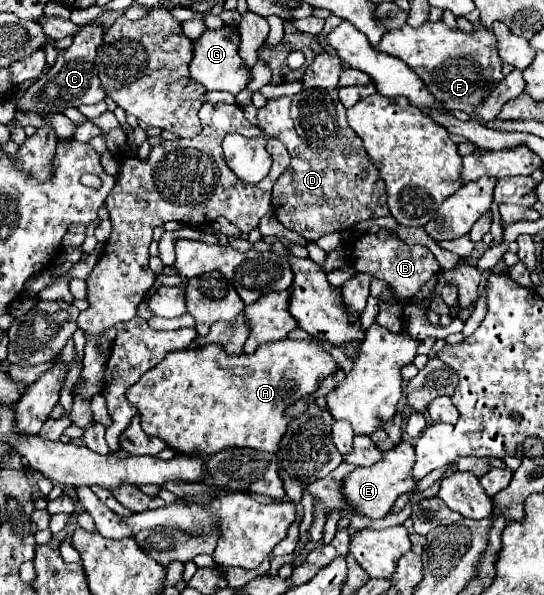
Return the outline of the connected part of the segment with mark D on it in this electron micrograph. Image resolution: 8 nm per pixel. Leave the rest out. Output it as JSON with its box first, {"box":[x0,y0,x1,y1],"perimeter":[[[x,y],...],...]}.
{"box":[257,88,389,242],"perimeter":[[[309,88],[309,90],[301,90],[295,96],[271,98],[263,108],[259,108],[257,120],[259,120],[257,126],[267,136],[279,138],[291,156],[289,168],[281,174],[281,178],[273,186],[273,200],[271,200],[273,212],[285,228],[295,230],[307,242],[315,242],[323,234],[343,232],[351,228],[355,222],[389,214],[385,202],[387,192],[383,180],[379,178],[379,170],[367,156],[361,138],[349,128],[343,104],[339,100],[333,100],[331,92]]]}

